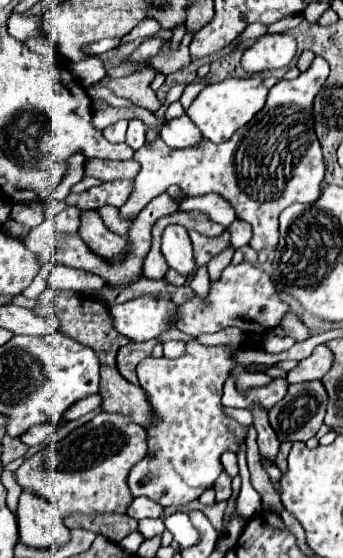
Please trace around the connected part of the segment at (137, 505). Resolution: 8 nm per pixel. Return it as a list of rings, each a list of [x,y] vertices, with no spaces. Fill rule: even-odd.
[[[136,497],[134,501],[132,501],[132,505],[130,505],[130,509],[126,511],[126,515],[128,517],[132,517],[132,519],[146,519],[146,515],[162,515],[164,513],[164,507],[162,505],[158,505],[158,503],[154,503],[152,499],[148,499],[148,497]]]

